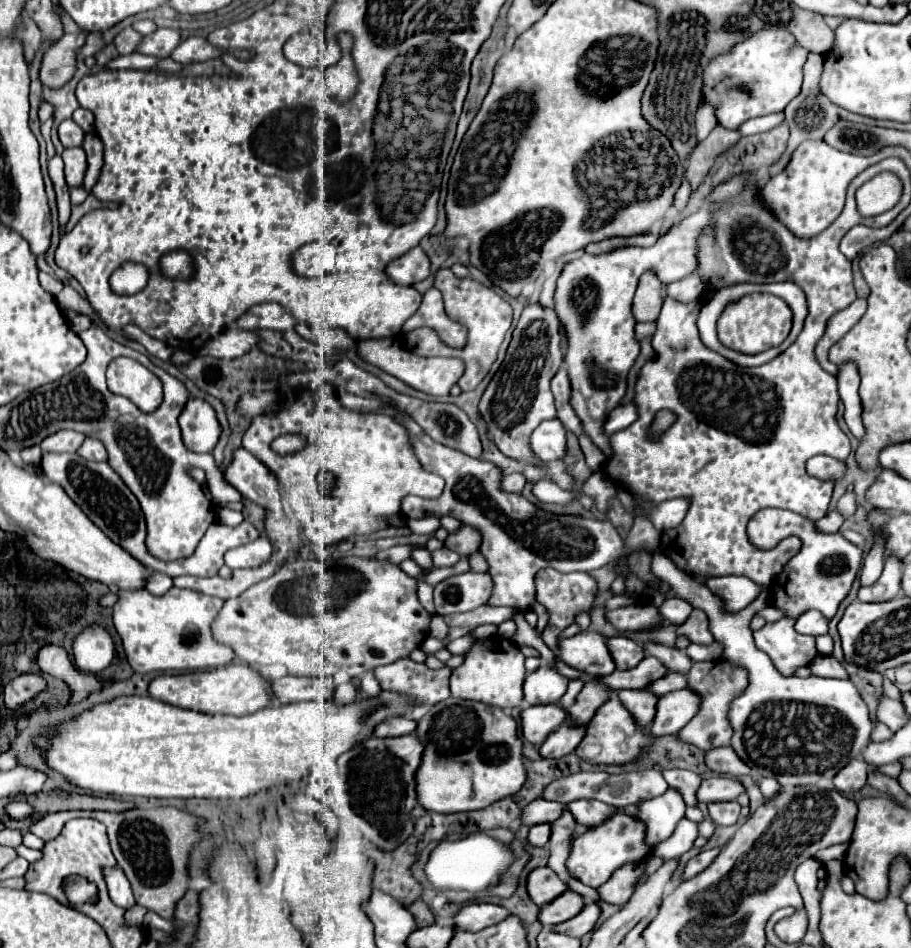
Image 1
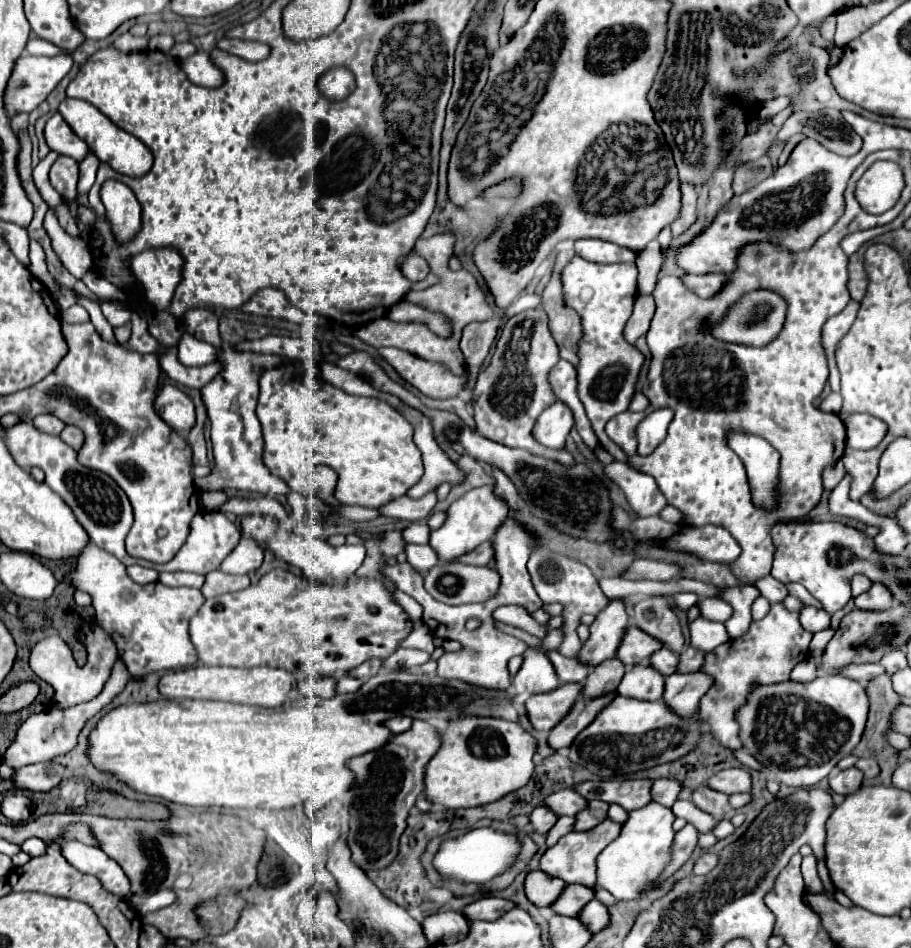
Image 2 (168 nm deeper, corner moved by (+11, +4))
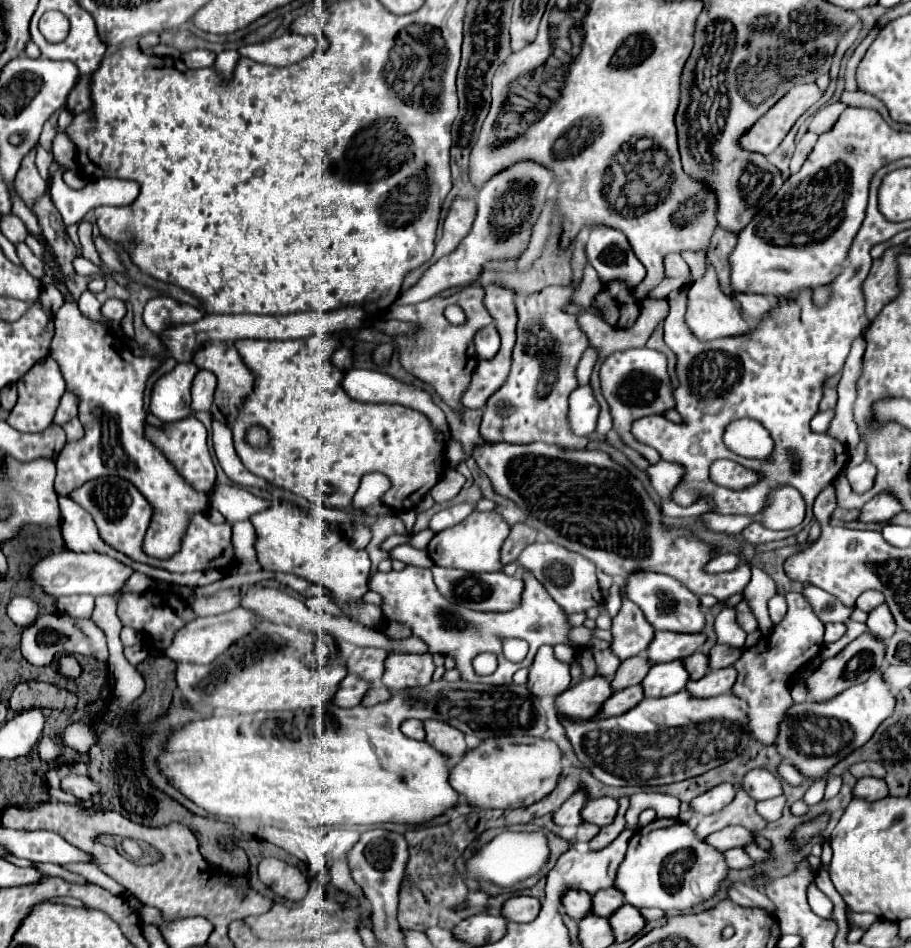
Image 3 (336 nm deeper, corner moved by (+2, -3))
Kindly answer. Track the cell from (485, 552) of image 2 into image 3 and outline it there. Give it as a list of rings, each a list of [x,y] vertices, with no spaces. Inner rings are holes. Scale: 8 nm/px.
[[[515,523],[515,525],[511,527],[509,539],[505,541],[505,545],[503,545],[503,549],[501,549],[501,563],[507,565],[507,563],[517,561],[519,553],[521,553],[527,545],[531,545],[531,543],[535,543],[535,541],[537,541],[537,531],[535,531],[535,529],[531,529],[527,523]]]

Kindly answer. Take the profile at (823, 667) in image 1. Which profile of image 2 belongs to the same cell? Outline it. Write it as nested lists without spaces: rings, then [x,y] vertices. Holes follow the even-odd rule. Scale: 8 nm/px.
[[[852,664],[852,666],[844,666],[844,670],[838,670],[838,674],[846,676],[846,678],[854,678],[856,682],[864,684],[868,680],[872,680],[878,674],[884,674],[884,668],[880,664]]]

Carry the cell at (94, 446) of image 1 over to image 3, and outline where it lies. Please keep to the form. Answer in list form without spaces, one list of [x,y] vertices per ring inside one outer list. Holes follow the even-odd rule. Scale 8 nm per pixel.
[[[73,417],[73,421],[67,421],[63,425],[63,431],[67,433],[67,441],[77,441],[83,435],[83,427],[81,427],[81,423],[79,423],[77,417]]]

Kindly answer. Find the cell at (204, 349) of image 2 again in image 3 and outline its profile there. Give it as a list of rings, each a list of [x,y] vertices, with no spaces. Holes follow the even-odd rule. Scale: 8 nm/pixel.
[[[177,363],[169,373],[161,375],[151,389],[149,411],[165,423],[191,415],[189,387],[195,373],[195,363]]]

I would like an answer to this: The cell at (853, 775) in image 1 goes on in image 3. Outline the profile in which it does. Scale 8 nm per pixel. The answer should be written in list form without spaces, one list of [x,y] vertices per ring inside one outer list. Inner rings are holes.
[[[863,777],[857,781],[855,789],[853,789],[855,797],[867,799],[867,801],[877,801],[889,795],[889,787],[883,779],[875,779],[875,777]]]

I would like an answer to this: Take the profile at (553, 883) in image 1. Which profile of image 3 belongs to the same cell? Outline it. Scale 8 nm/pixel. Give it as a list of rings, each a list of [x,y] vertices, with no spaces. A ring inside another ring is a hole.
[[[567,891],[563,897],[563,907],[567,911],[567,915],[571,915],[573,919],[581,921],[581,917],[587,917],[591,913],[591,895],[585,891]]]

